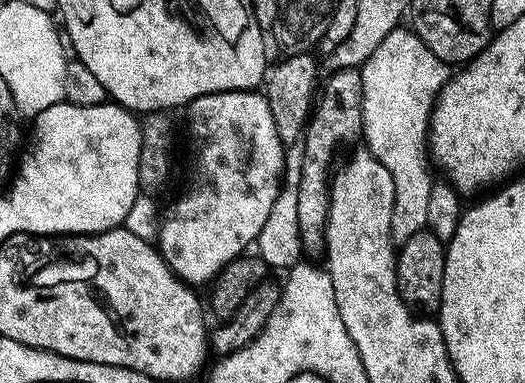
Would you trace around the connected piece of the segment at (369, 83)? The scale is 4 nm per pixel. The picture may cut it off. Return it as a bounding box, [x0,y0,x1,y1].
[360,27,451,247]

